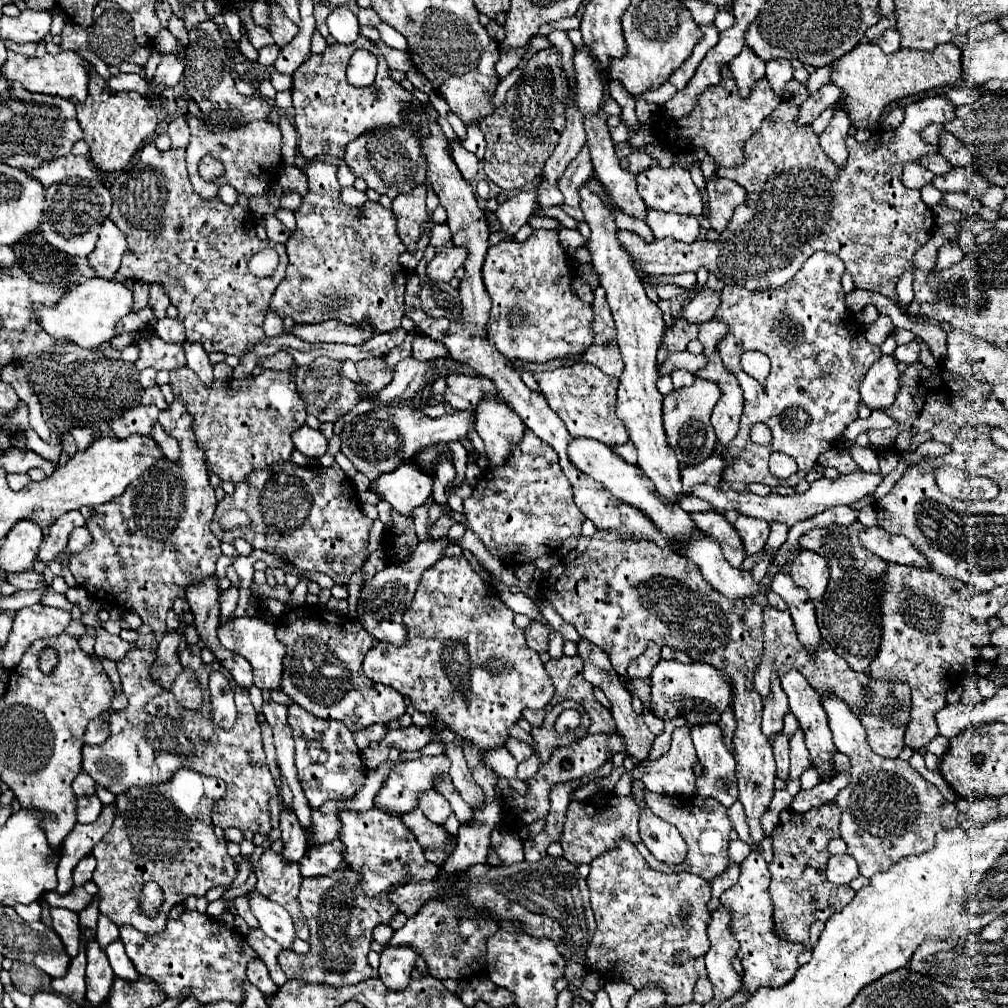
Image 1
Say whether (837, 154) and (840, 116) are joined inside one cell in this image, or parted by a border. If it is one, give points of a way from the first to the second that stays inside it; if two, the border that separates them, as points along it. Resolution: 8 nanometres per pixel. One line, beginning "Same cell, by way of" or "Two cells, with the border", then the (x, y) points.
Same cell, by way of (836, 135)

